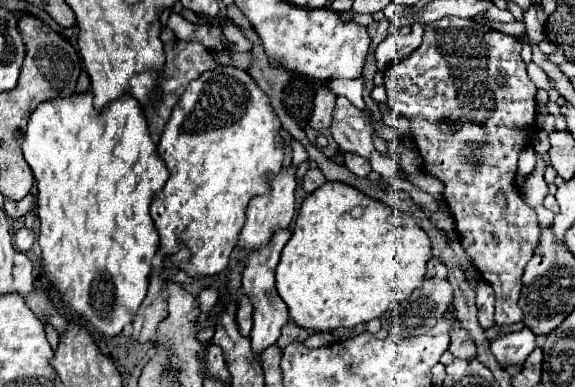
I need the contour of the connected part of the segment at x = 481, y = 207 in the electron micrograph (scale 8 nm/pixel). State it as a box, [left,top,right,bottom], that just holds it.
[386,19,540,325]

